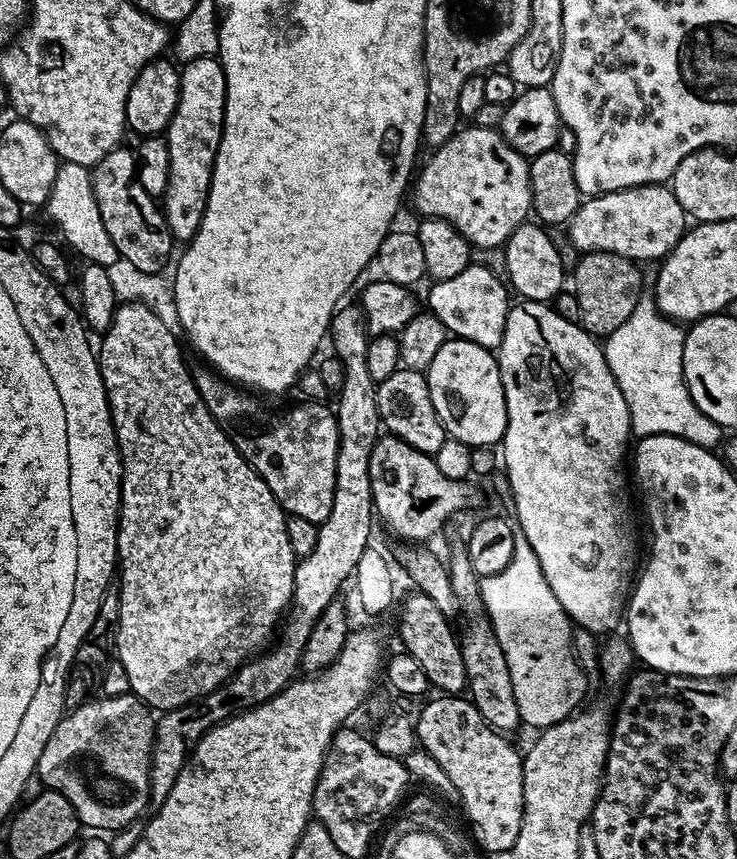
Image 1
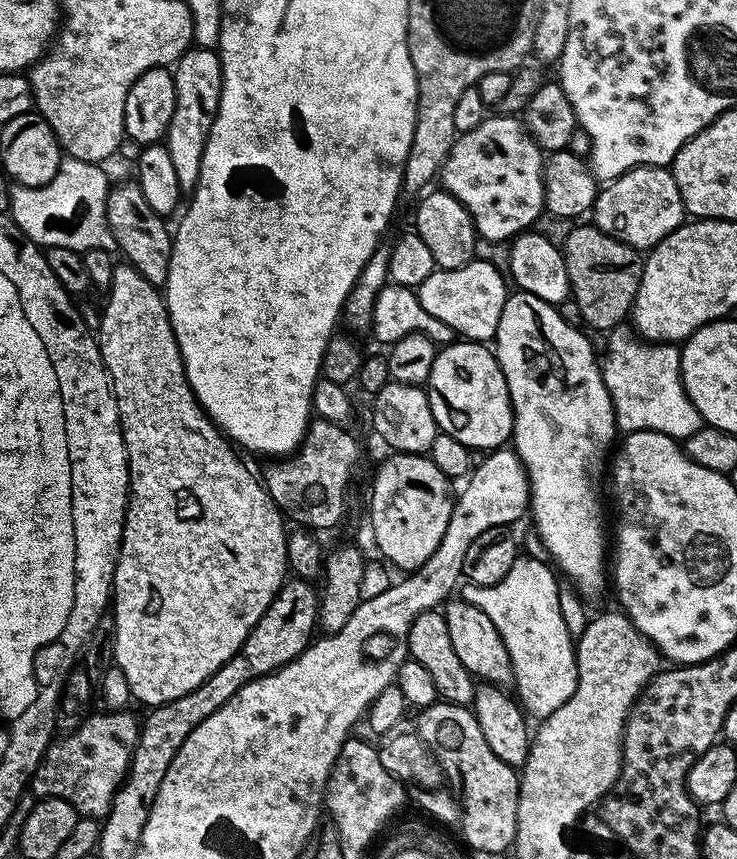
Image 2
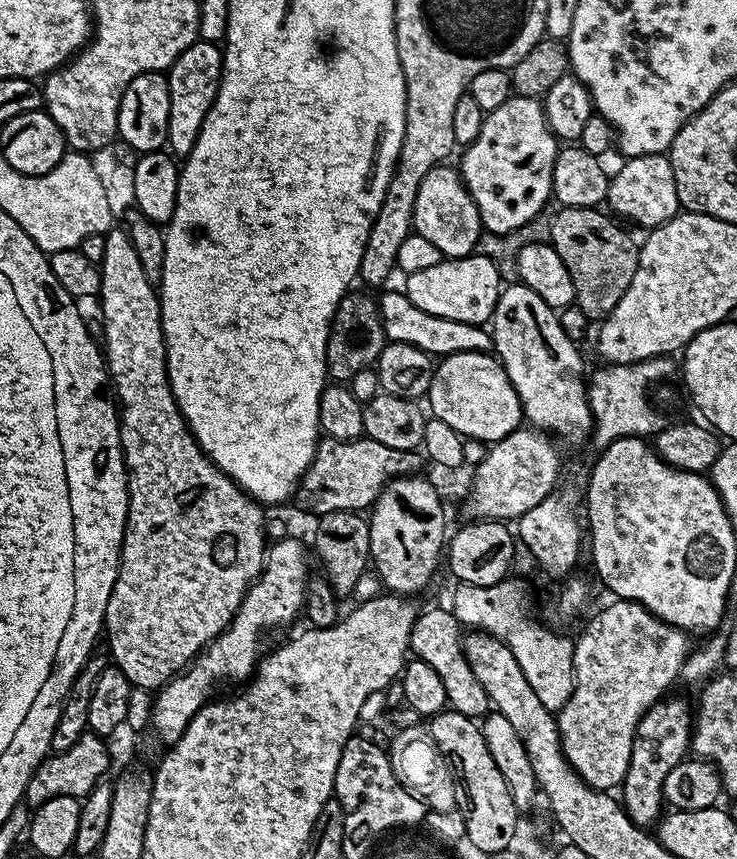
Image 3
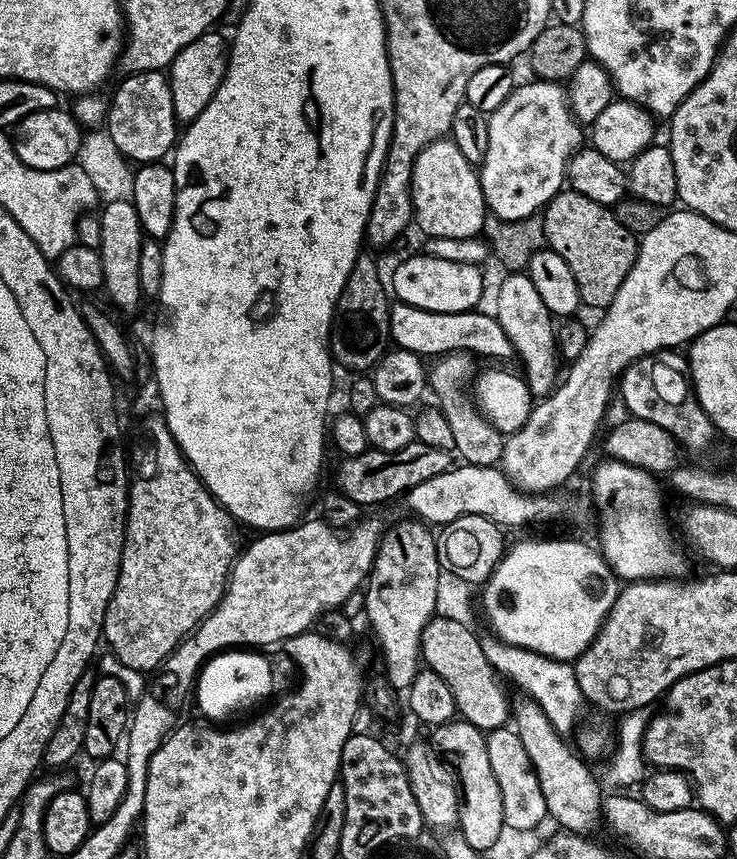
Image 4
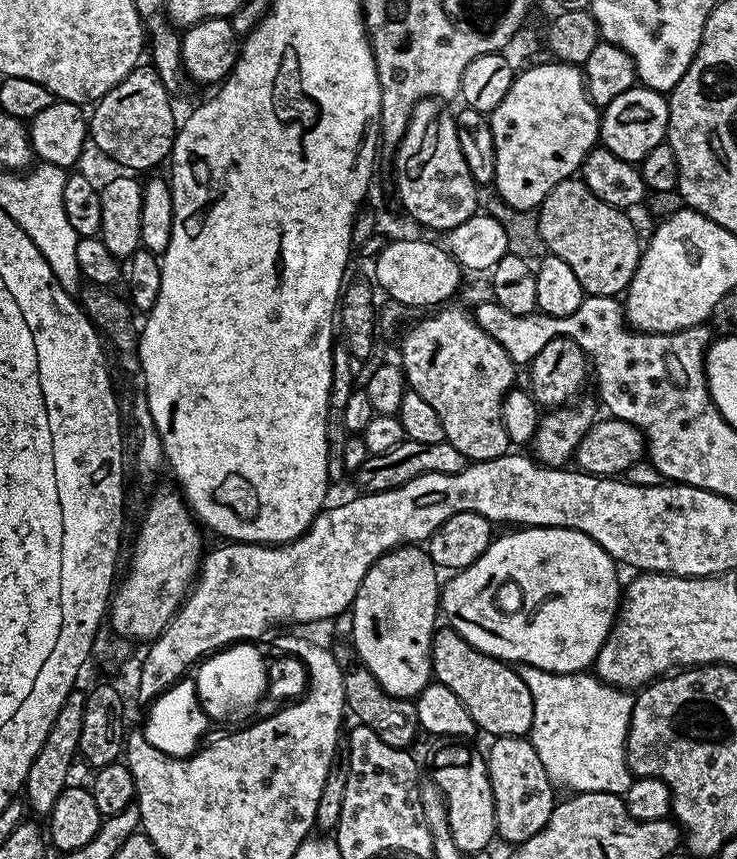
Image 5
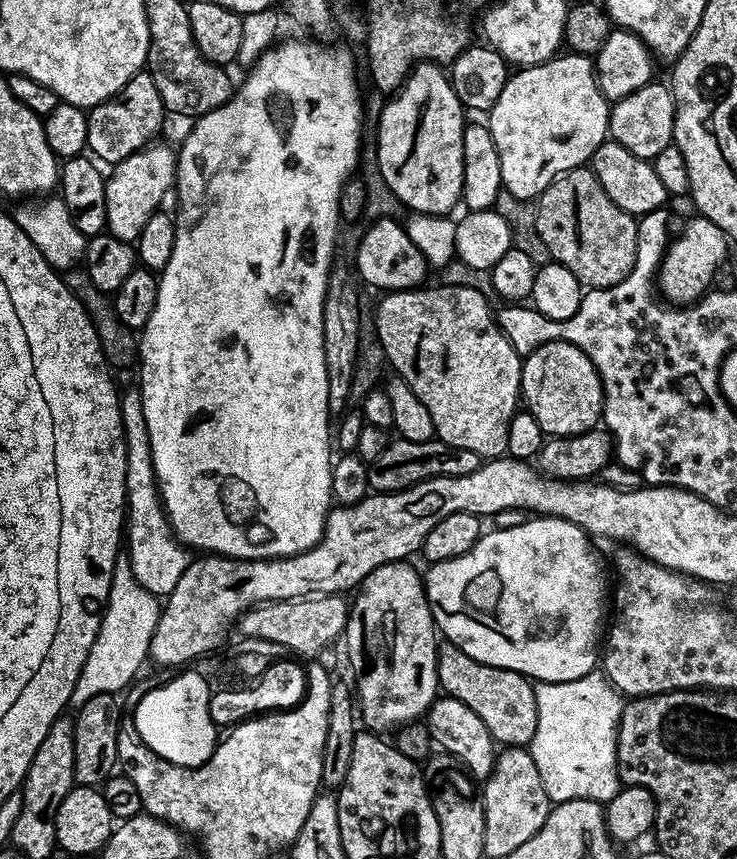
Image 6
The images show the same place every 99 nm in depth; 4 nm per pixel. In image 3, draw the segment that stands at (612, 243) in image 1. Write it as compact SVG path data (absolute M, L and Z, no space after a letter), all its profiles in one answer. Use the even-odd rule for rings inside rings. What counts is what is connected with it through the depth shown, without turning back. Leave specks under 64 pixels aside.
M655 152L645 156L633 156L623 162L625 164L617 172L611 173L607 207L612 207L621 221L629 220L630 223L644 228L643 230L657 228L667 220L674 219L681 211L681 206L678 186L674 186L674 170L667 155Z

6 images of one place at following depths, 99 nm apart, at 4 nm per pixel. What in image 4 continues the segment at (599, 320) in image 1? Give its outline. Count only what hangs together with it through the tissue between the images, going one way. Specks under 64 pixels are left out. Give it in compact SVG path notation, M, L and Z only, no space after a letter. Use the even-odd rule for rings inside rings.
M569 188L557 192L542 215L547 247L565 258L573 271L581 303L586 308L607 309L636 261L638 238L618 222L607 205L593 202Z

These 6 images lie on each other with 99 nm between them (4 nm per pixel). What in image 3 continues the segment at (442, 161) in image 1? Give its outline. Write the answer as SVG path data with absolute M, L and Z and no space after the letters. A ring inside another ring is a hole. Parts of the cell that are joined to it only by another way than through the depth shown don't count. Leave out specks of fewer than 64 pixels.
M513 94L502 106L485 115L478 138L463 149L458 171L478 206L481 225L487 231L514 231L530 223L549 203L557 151L557 138L548 129L544 106L539 99Z

